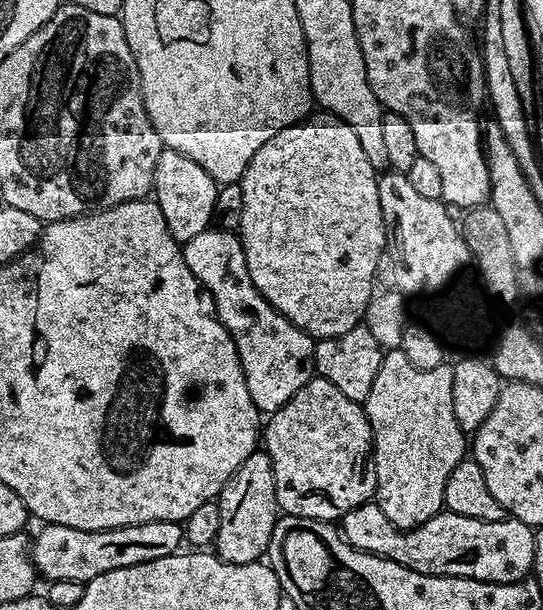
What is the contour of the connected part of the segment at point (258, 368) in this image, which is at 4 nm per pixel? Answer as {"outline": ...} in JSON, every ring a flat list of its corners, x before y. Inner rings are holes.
{"outline":[[212,226,207,232,198,234,198,238,190,238,190,242,186,242,182,247,186,266,190,266,194,278,198,278,198,282,211,294,216,307,216,316,222,322,222,326,226,326,238,350,240,365,246,374,246,390,250,390,250,398,254,406,262,414,278,411,283,404,290,402,290,398,294,398,294,394,298,394,298,390,302,390,302,386,306,386,308,380,313,379,313,337,291,324,281,312,274,310,274,306,270,306,270,302,266,302,266,298,262,298,262,294,250,278,244,247,235,231,219,232,216,226]]}

